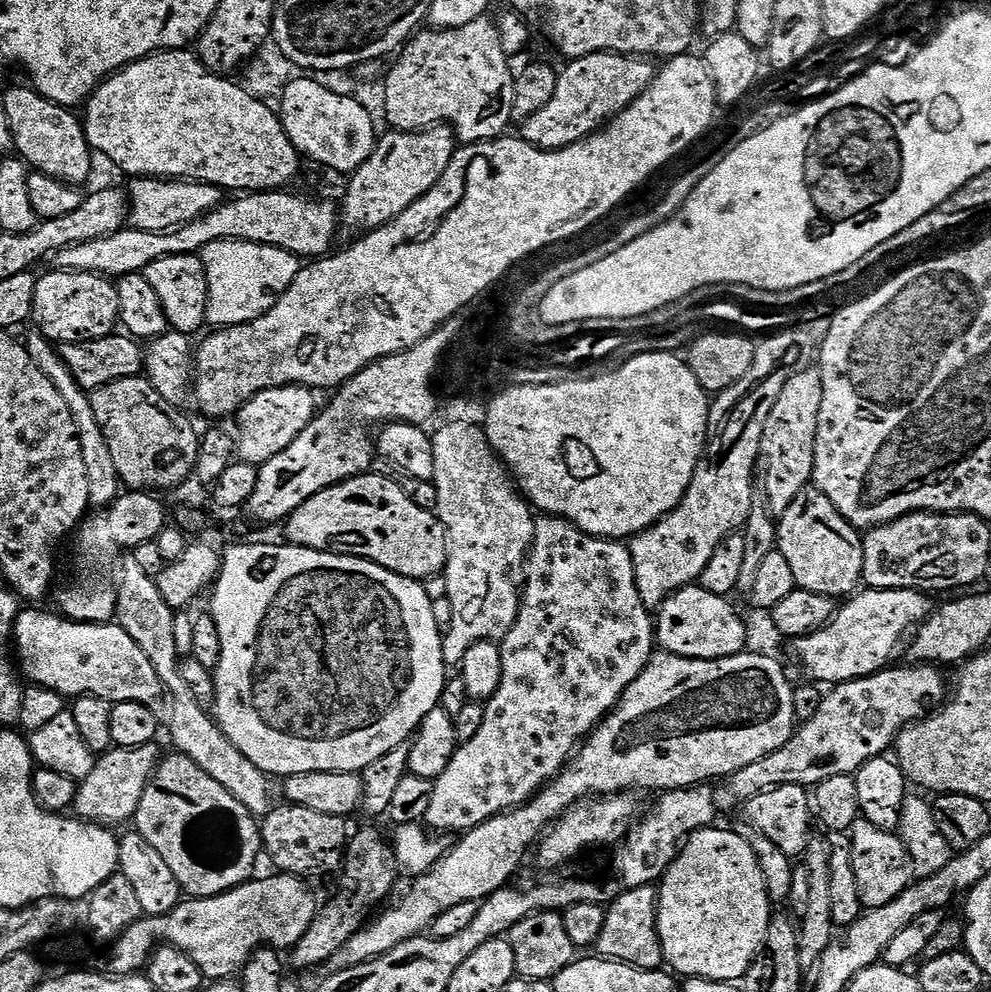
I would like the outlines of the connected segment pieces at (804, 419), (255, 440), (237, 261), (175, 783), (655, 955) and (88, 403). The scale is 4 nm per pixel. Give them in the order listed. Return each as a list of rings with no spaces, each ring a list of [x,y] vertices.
[[[801,370],[782,386],[774,410],[766,418],[760,443],[759,471],[764,472],[762,495],[767,501],[768,510],[773,517],[779,518],[798,498],[803,488],[812,484],[814,470],[814,442],[818,434],[818,410],[822,410],[822,382],[816,370]]]
[[[287,384],[281,388],[267,388],[251,396],[238,413],[240,429],[234,432],[235,455],[245,464],[264,464],[274,454],[282,454],[302,430],[317,415],[317,393],[303,384]]]
[[[215,240],[202,249],[199,257],[208,283],[206,318],[216,328],[245,324],[269,312],[302,267],[301,261],[286,250],[245,240]]]
[[[165,755],[156,765],[156,772],[152,775],[144,787],[142,802],[138,802],[138,810],[134,817],[134,828],[162,854],[166,866],[178,878],[181,889],[189,897],[203,898],[206,896],[220,896],[223,892],[229,892],[231,888],[237,888],[240,884],[246,884],[253,879],[256,868],[256,859],[262,856],[262,841],[260,839],[260,824],[257,817],[252,815],[230,790],[218,786],[206,770],[202,770],[186,755]]]
[[[649,886],[635,888],[611,901],[604,914],[602,932],[594,945],[595,955],[605,960],[619,960],[621,964],[632,964],[635,968],[659,969],[664,964],[664,955],[660,935],[656,933],[657,895],[657,889]]]
[[[33,331],[31,335],[32,337],[26,340],[30,358],[38,366],[38,370],[42,370],[42,374],[46,374],[46,378],[50,378],[50,382],[54,382],[58,394],[62,394],[62,398],[66,398],[66,406],[70,406],[70,414],[78,426],[80,445],[82,446],[82,463],[86,465],[86,479],[90,482],[89,505],[96,510],[108,509],[120,496],[122,485],[114,470],[114,460],[110,458],[110,448],[106,446],[104,435],[98,426],[98,420],[94,418],[91,395],[74,378],[74,374],[60,356],[57,345],[45,338],[41,332]]]

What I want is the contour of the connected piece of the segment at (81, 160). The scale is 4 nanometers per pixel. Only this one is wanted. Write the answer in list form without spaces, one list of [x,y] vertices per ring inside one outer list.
[[[31,86],[6,89],[2,106],[6,110],[6,122],[10,122],[10,134],[15,155],[25,161],[29,169],[46,174],[50,178],[58,178],[58,182],[84,186],[84,183],[92,176],[94,153],[88,147],[88,139],[84,133],[81,117],[73,109],[63,108],[61,104],[50,102],[41,92],[37,92]]]

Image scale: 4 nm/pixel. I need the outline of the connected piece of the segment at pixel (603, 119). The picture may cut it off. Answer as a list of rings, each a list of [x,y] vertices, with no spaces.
[[[599,52],[583,56],[577,60],[565,63],[565,68],[558,75],[558,86],[554,90],[554,98],[538,110],[538,114],[530,114],[528,120],[523,121],[522,139],[535,148],[565,148],[574,142],[584,140],[591,132],[603,129],[608,121],[613,120],[622,110],[626,110],[644,91],[652,85],[656,77],[657,65],[651,59],[633,56],[622,52]]]

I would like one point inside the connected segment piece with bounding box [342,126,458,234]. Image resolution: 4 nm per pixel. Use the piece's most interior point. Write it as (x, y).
(404, 166)

